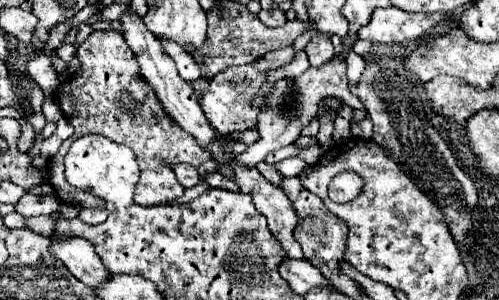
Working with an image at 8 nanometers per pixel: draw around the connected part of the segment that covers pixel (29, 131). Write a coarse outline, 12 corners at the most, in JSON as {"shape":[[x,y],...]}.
{"shape":[[22,125],[22,137],[20,137],[18,149],[22,153],[30,149],[34,139],[32,125]]}

